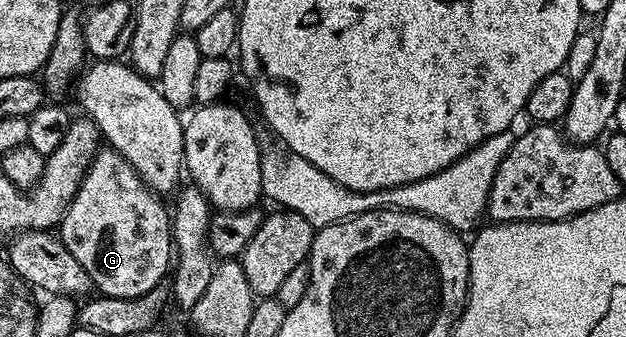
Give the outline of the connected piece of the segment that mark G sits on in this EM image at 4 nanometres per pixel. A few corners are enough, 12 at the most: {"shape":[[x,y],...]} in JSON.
{"shape":[[98,149],[59,223],[107,298],[162,285],[162,199]]}

